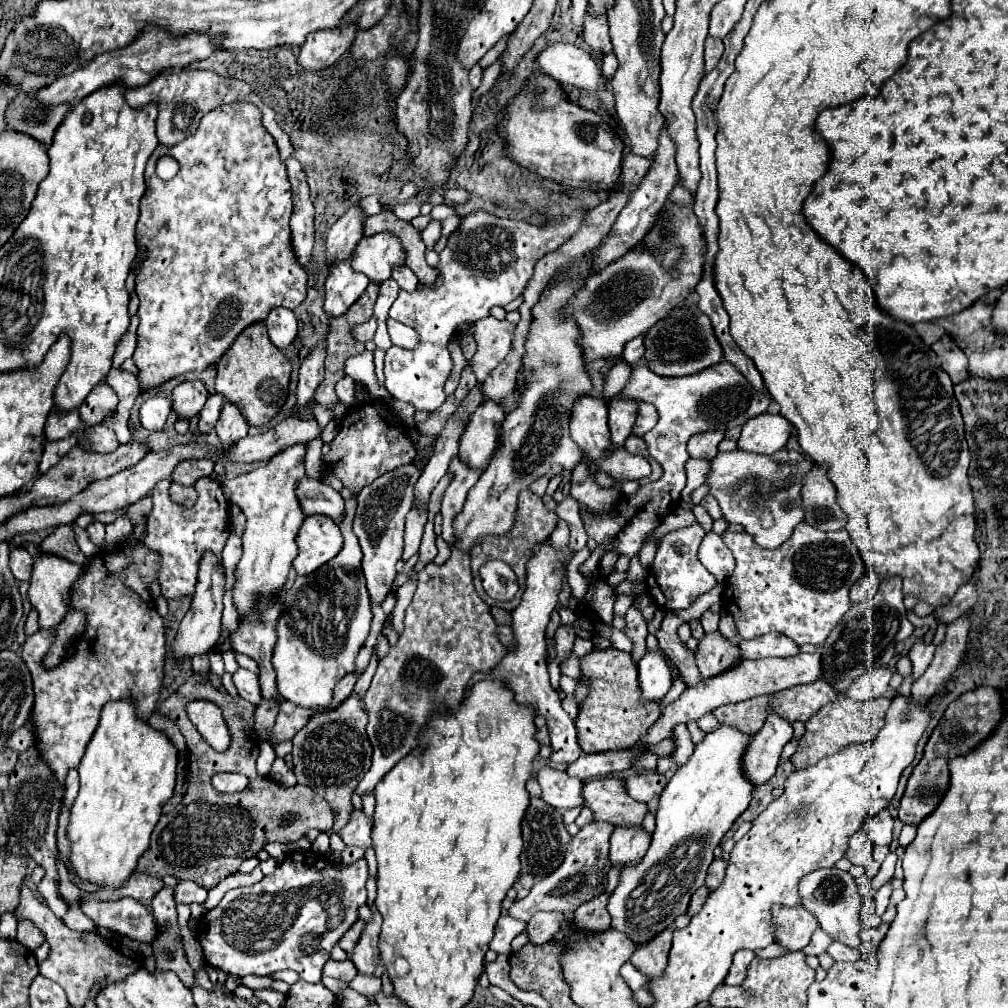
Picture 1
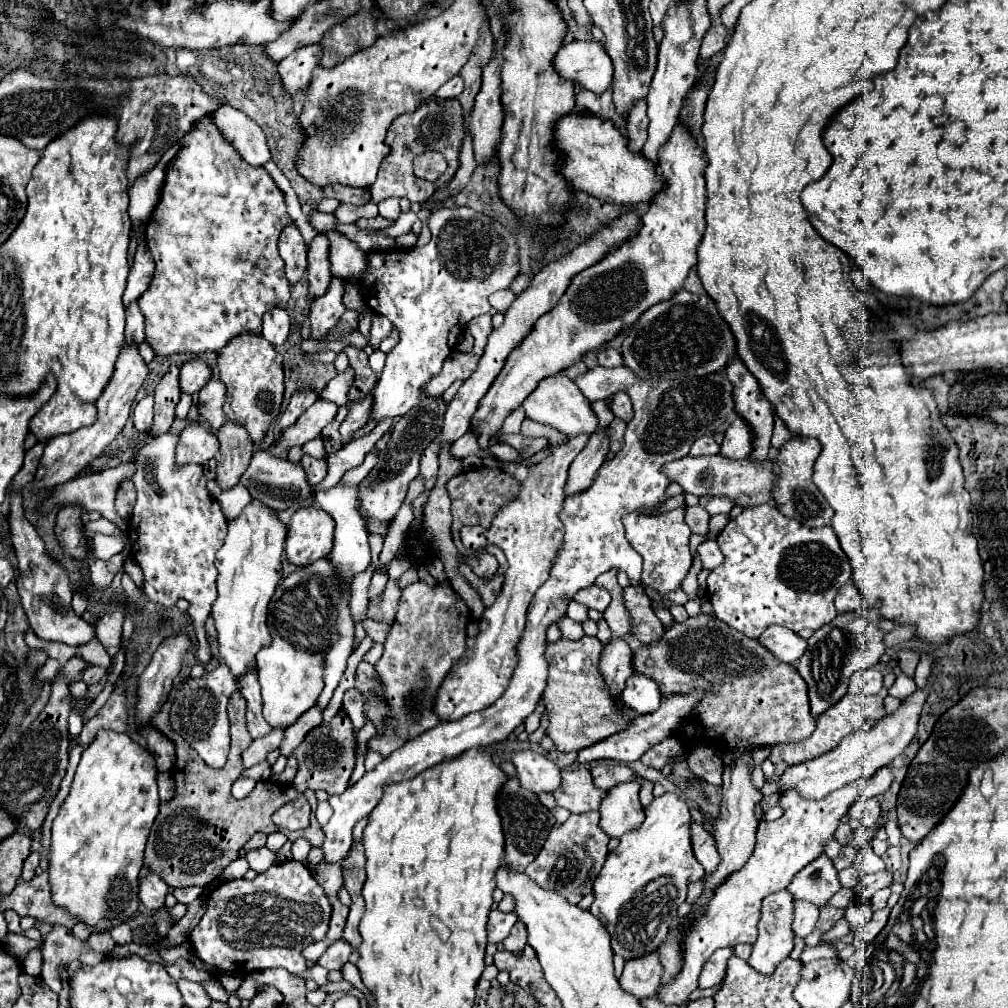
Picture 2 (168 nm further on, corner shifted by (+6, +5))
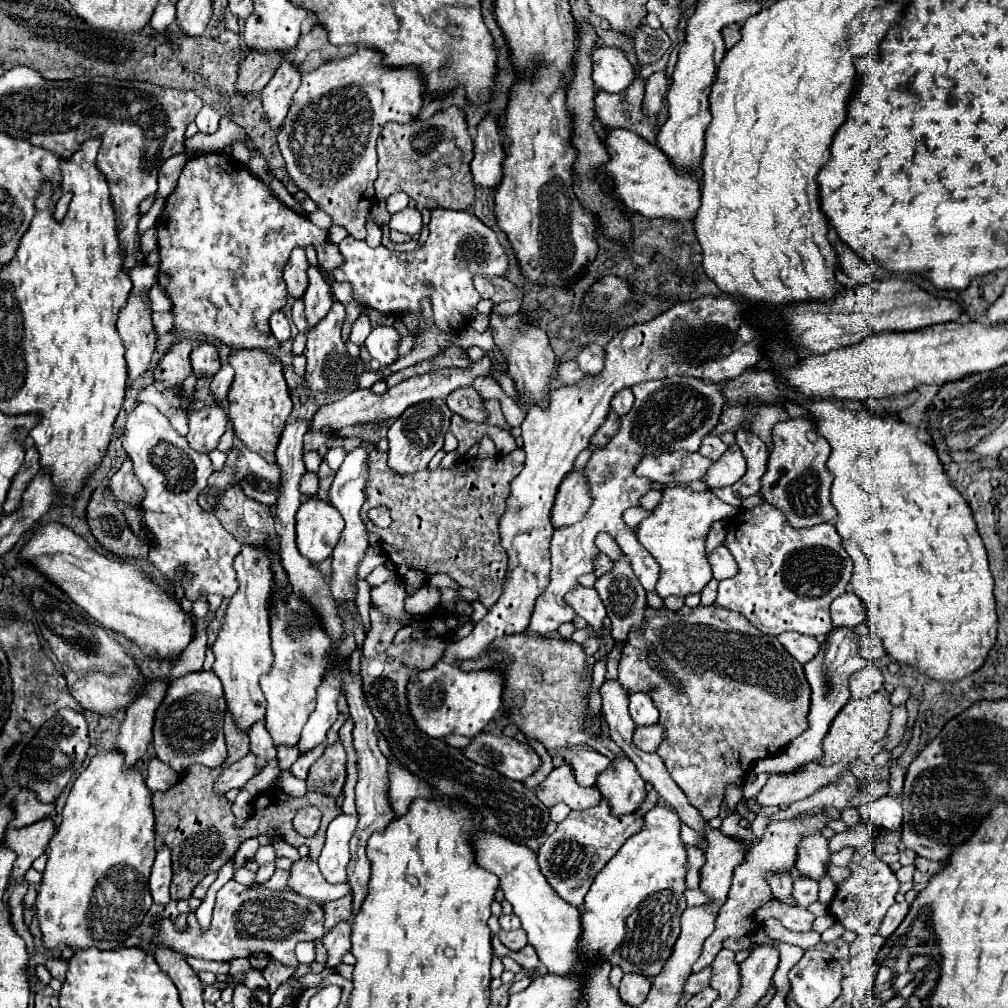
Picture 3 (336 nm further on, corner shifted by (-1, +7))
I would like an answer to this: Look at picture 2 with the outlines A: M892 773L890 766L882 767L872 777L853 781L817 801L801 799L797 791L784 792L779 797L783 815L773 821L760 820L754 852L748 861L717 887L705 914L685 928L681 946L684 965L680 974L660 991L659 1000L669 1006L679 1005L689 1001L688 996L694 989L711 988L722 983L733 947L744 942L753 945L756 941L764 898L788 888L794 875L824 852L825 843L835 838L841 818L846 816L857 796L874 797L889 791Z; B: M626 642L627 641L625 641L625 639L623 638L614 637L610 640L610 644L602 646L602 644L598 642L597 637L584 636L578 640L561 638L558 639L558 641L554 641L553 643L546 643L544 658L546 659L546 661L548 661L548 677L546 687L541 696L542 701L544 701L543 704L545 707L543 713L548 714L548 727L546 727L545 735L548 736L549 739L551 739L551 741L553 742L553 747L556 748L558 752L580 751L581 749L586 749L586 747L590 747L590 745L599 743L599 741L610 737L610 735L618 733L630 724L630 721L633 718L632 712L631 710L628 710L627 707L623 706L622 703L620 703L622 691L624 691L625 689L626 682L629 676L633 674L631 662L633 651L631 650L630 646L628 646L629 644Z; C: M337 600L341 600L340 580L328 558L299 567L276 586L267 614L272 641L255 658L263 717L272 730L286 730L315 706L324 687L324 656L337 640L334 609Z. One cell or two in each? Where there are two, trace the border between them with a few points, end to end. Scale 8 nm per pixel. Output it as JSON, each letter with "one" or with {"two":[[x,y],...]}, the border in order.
{"A":{"two":[[732,948],[717,948],[705,960],[698,975],[698,986]]},"B":{"two":[[603,646],[597,664],[599,674],[603,679],[607,692],[619,701]]},"C":"one"}

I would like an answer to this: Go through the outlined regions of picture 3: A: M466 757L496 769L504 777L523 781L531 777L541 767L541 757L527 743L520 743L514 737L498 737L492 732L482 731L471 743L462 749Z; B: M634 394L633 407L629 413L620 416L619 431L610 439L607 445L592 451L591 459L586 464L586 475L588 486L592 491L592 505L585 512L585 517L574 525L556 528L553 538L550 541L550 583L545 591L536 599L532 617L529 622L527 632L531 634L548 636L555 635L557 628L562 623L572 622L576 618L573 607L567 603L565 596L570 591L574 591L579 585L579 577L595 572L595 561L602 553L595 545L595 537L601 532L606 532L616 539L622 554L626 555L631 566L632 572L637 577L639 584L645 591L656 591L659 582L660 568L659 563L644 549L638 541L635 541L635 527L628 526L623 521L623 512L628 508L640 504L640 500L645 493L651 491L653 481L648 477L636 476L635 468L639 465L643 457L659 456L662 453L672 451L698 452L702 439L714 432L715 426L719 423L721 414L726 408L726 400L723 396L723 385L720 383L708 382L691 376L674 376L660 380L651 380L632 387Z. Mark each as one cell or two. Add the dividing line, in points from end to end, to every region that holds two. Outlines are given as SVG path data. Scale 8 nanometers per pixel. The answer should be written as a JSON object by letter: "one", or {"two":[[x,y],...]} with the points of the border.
{"A":"one","B":"one"}

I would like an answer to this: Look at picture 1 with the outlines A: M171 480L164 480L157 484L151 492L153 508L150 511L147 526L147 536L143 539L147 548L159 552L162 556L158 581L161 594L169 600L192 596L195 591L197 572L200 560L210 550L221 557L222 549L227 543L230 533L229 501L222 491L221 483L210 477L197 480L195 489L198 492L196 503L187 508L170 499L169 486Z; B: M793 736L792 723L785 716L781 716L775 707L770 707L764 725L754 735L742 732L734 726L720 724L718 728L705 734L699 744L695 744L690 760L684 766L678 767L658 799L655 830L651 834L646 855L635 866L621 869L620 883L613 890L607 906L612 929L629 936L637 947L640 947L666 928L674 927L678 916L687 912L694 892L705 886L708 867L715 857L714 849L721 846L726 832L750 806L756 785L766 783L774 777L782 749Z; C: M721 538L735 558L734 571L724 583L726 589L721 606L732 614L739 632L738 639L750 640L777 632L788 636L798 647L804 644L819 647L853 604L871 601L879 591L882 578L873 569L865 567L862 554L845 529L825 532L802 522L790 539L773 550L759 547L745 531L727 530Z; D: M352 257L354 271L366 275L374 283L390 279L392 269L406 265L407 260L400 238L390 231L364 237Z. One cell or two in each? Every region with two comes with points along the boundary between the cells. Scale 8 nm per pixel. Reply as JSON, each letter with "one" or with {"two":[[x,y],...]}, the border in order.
{"A":"one","B":{"two":[[752,735],[744,754],[744,771],[755,785]]},"C":{"two":[[865,567],[863,574],[849,588],[849,600],[852,605]]},"D":"one"}

